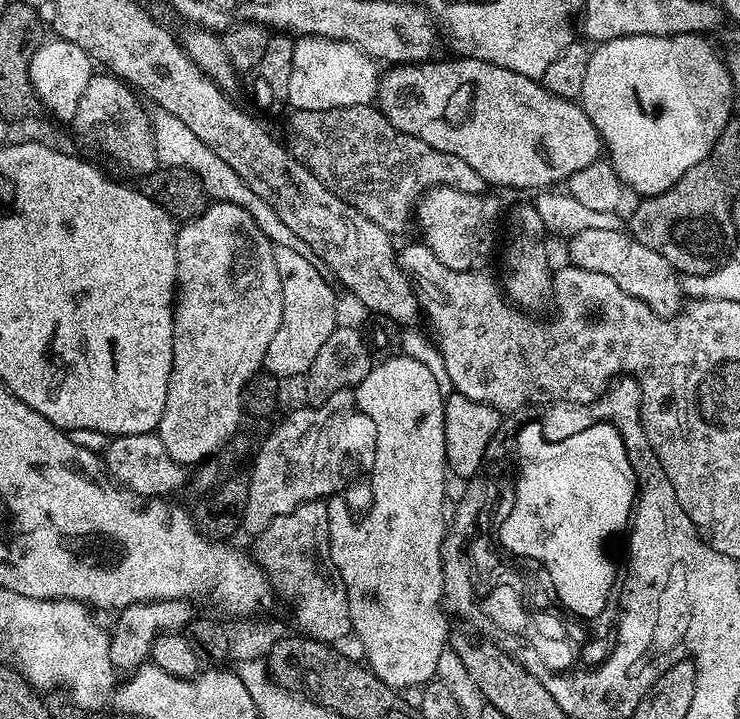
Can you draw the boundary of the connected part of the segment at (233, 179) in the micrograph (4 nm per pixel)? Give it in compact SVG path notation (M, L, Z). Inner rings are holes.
M159 110L153 111L150 119L156 153L160 164L165 169L185 168L190 170L200 179L202 186L213 201L242 206L247 210L256 219L262 234L266 234L266 238L272 245L286 246L287 249L293 249L295 253L299 253L300 257L306 258L306 261L312 264L317 263L317 258L310 250L310 246L306 246L306 242L302 242L302 238L298 238L298 234L294 234L294 230L290 230L290 226L286 226L286 222L282 222L282 218L274 214L272 207L266 206L266 202L262 202L262 198L258 198L258 194L254 194L254 190L250 190L250 186L246 186L246 182L242 182L242 178L238 178L238 174L234 174L234 170L230 170L230 166L226 166L226 162L222 162L222 158L218 158L218 154L214 154L210 146L206 146L206 142L202 142L202 138L196 137L194 130L190 130L186 122L178 122L174 114Z

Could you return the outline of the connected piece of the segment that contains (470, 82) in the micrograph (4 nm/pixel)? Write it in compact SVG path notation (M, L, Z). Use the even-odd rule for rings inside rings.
M433 58L422 64L398 64L387 69L388 73L379 77L376 86L375 103L378 105L380 113L402 134L410 134L414 138L422 138L422 142L427 142L434 146L434 150L446 150L446 154L458 154L462 162L467 162L469 166L484 179L485 185L497 184L500 188L536 188L535 190L548 190L559 182L567 182L570 174L576 174L582 170L582 166L590 166L590 162L601 159L602 145L600 135L590 122L586 110L575 100L558 98L545 90L540 80L531 80L522 74L514 74L514 70L506 70L502 66L494 66L485 60L470 60L467 58L451 58L452 60L440 60Z

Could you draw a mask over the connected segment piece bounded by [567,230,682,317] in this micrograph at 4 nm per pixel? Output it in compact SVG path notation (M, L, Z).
M582 230L575 232L567 241L568 256L575 267L582 270L594 270L594 274L606 274L613 282L618 282L626 294L646 302L660 316L674 316L682 307L680 290L681 277L675 268L662 258L662 254L654 254L650 246L632 239L624 230Z

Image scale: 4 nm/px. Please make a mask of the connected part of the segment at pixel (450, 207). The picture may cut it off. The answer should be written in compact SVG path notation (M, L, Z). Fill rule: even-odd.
M429 188L420 197L415 209L415 223L420 223L422 242L436 255L438 262L446 262L454 270L475 272L485 267L496 244L496 223L501 223L500 204L484 192L470 194L462 190Z

